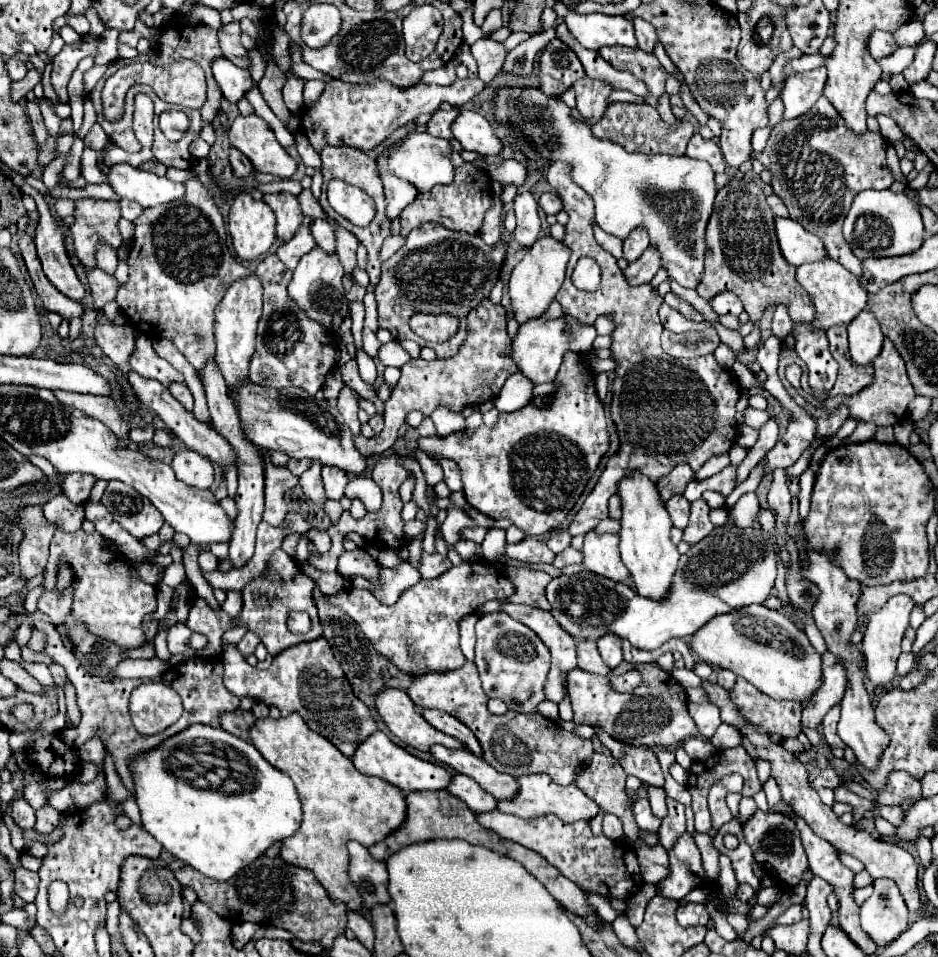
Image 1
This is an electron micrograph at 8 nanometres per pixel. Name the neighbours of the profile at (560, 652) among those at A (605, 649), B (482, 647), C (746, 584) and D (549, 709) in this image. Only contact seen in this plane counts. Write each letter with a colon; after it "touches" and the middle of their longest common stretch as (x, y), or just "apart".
A: apart
B: touches (540, 638)
C: touches (561, 626)
D: touches (551, 700)

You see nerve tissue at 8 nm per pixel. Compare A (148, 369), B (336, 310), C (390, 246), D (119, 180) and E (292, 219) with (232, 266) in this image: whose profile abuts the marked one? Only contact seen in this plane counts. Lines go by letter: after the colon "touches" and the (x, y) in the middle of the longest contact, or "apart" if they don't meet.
A: touches (147, 335)
B: apart
C: apart
D: touches (171, 200)
E: apart

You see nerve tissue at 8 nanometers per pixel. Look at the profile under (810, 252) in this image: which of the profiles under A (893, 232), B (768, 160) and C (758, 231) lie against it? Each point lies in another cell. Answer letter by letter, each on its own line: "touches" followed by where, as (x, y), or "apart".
A: apart
B: touches (811, 233)
C: touches (779, 246)

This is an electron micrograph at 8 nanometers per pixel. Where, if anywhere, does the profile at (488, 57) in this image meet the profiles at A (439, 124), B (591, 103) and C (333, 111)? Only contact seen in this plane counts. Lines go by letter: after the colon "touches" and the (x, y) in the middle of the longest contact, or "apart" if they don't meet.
A: apart
B: apart
C: touches (482, 80)

